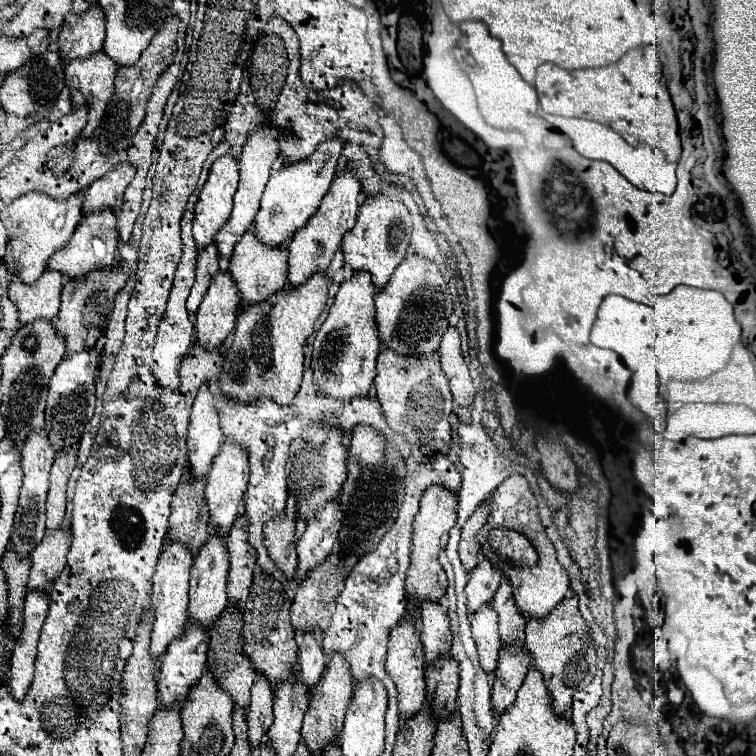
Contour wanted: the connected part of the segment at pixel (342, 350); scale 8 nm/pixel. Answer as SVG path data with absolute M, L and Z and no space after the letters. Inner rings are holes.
M358 270L348 280L344 280L336 292L334 304L330 306L328 318L316 332L312 370L314 382L328 396L340 400L350 400L354 396L364 396L372 390L376 376L376 356L380 352L380 338L376 328L376 306L374 306L376 286L370 272Z

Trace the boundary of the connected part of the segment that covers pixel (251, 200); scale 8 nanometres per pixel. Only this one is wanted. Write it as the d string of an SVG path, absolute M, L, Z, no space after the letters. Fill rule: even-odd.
M266 122L264 130L250 132L250 136L248 136L248 140L246 140L246 144L242 148L242 154L238 158L238 164L240 164L240 182L238 182L238 190L234 194L234 208L232 208L230 220L214 236L214 240L218 244L218 250L220 250L220 256L230 258L234 244L252 226L254 216L256 216L256 212L260 208L260 198L262 198L262 192L266 188L266 180L268 180L270 170L272 170L272 162L276 160L278 152L280 152L280 148L278 148L278 140L276 140L276 130L268 122Z

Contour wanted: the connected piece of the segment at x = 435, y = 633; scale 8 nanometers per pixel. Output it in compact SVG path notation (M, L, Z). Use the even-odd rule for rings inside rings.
M422 600L420 618L422 618L422 644L426 652L426 664L430 664L434 662L434 658L446 656L450 652L452 646L450 620L442 604L434 600Z

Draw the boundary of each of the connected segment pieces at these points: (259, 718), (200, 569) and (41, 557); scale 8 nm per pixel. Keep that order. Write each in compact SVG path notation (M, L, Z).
M258 674L254 686L252 686L252 700L246 708L246 720L248 720L248 738L252 748L256 748L262 738L266 736L270 724L272 724L272 704L274 704L274 690L270 688L270 682L266 676Z
M210 530L206 544L198 550L196 558L194 558L194 566L190 572L190 606L188 612L194 620L202 622L202 626L210 628L210 620L214 620L214 616L218 616L218 612L222 612L222 608L228 602L226 596L226 580L228 580L228 546L226 546L226 538L218 536L214 530Z
M58 526L56 530L46 530L42 544L32 550L32 570L28 588L50 588L50 584L60 576L66 566L66 554L72 542L70 526Z

